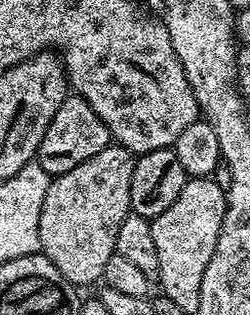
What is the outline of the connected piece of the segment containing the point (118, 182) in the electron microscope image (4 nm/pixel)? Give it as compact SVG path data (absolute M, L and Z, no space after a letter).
M109 145L102 153L94 153L90 161L74 165L70 173L55 176L48 184L46 201L42 201L42 213L38 217L40 251L56 266L58 273L66 277L77 289L85 289L91 283L99 284L104 277L106 261L116 254L115 238L123 219L130 214L131 171L136 159L131 151L119 145Z

